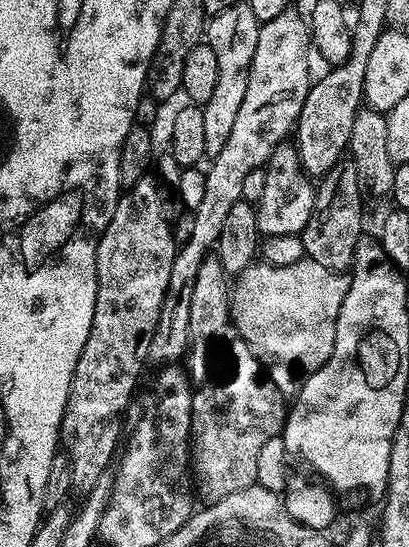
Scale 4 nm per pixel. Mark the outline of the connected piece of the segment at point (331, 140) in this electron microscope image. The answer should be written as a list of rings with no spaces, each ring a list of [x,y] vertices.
[[[329,70],[329,73],[321,81],[314,83],[309,91],[304,93],[301,104],[301,113],[297,116],[297,141],[296,147],[299,149],[299,155],[303,161],[303,167],[310,177],[320,178],[326,172],[330,172],[336,164],[342,159],[341,151],[344,153],[349,147],[349,135],[351,134],[351,122],[357,109],[363,102],[363,82],[364,73],[357,71],[355,73],[345,72],[349,70]]]

